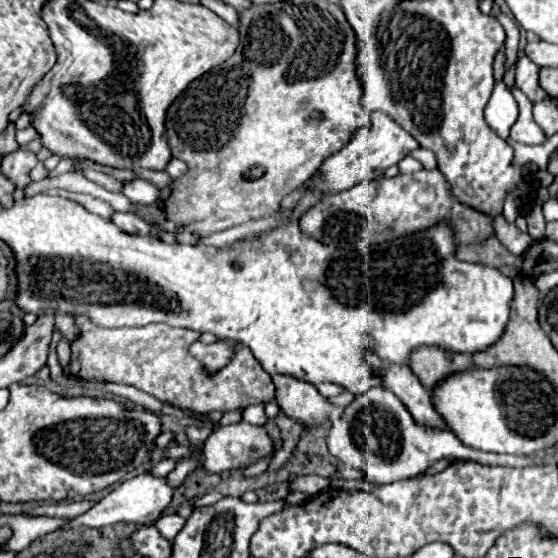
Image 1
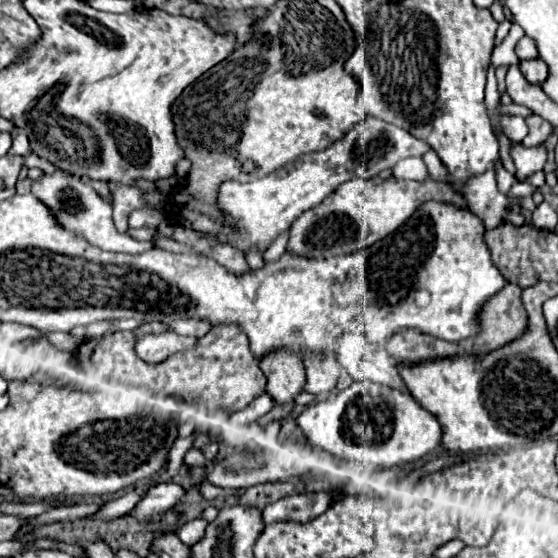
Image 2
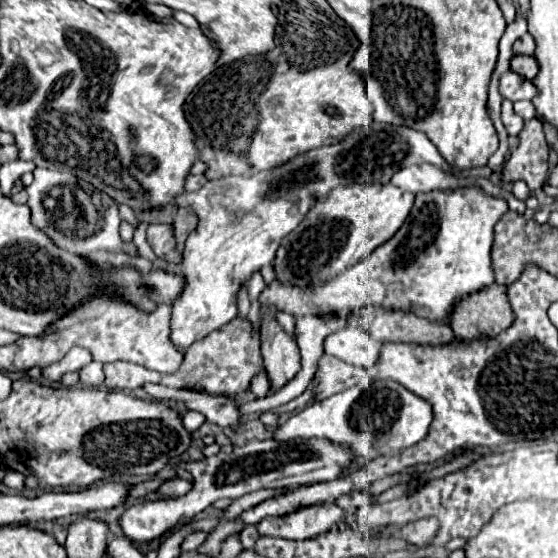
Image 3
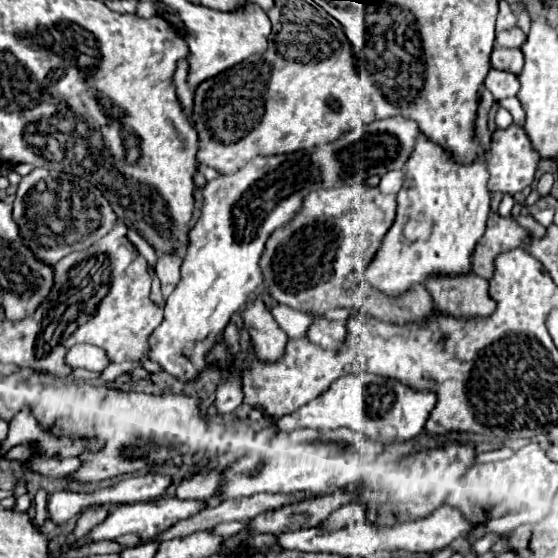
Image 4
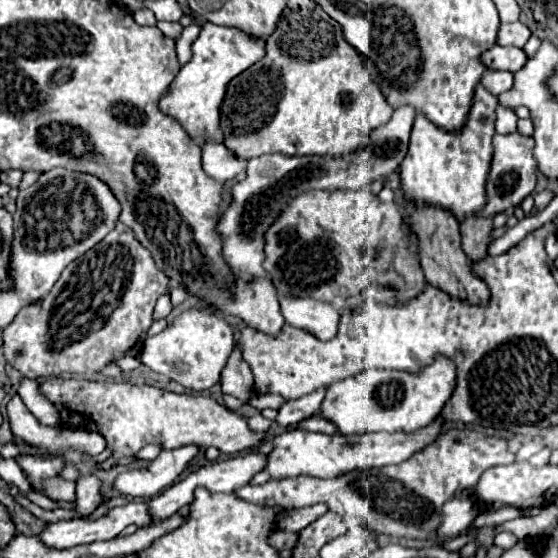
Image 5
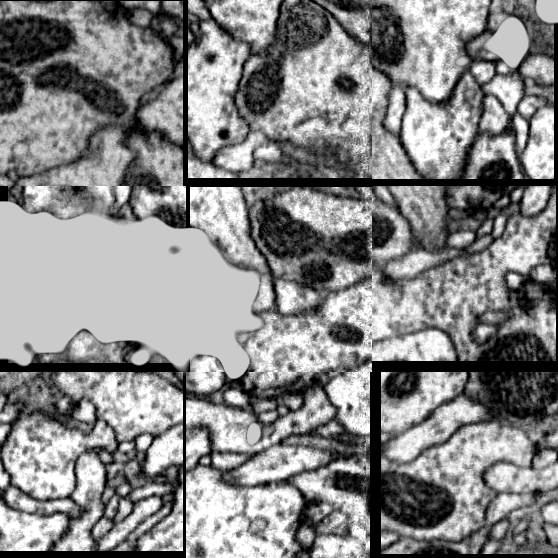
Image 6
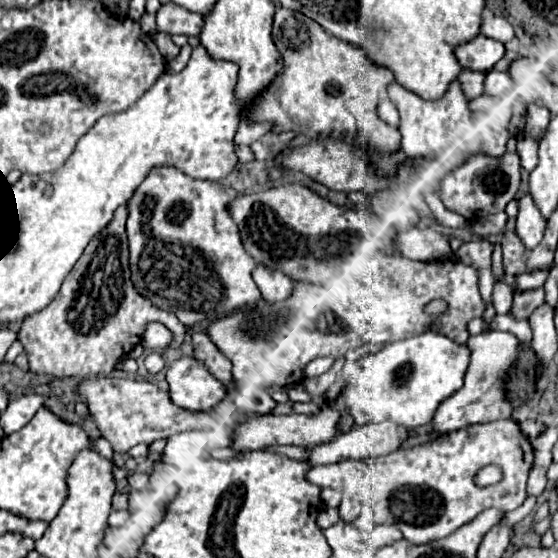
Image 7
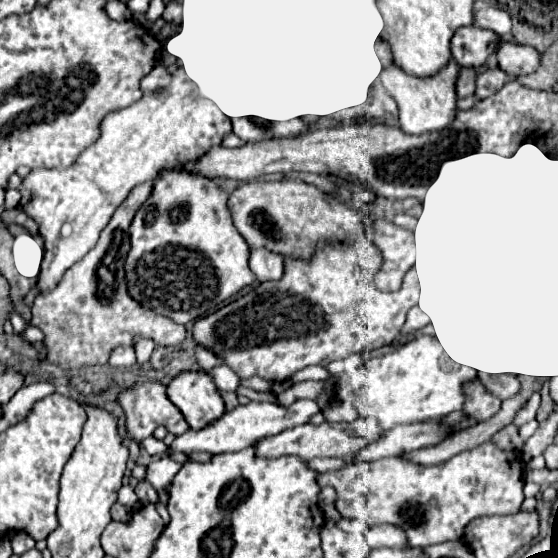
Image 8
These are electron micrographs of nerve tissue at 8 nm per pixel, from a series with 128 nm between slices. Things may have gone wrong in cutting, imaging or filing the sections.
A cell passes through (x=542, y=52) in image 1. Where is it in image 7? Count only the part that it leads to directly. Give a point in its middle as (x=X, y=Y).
(x=500, y=28)

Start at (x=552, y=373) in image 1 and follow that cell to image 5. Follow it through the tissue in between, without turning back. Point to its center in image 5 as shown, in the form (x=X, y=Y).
(x=443, y=263)

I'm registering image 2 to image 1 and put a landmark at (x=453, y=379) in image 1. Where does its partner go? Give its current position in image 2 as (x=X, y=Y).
(x=449, y=378)

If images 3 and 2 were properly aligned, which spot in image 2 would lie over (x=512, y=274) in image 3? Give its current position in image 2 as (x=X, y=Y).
(x=508, y=273)

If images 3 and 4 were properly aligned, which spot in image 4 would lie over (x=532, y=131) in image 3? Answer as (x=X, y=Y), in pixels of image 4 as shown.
(x=525, y=129)

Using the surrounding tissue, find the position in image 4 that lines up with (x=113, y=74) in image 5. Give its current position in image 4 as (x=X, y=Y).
(x=106, y=72)

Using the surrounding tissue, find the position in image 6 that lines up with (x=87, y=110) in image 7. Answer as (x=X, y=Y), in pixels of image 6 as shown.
(x=87, y=106)

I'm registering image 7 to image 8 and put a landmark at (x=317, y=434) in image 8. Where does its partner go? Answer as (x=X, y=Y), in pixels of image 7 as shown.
(x=321, y=430)

